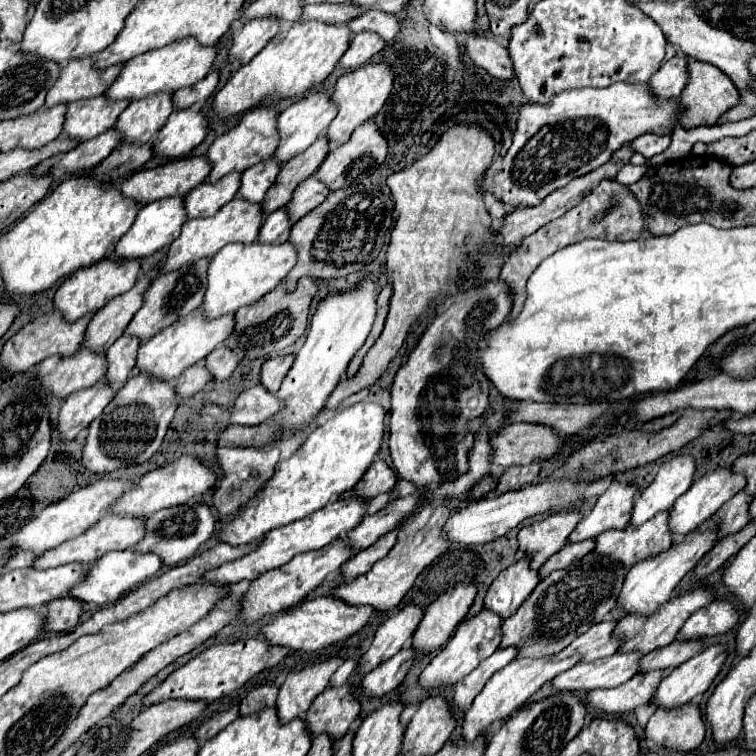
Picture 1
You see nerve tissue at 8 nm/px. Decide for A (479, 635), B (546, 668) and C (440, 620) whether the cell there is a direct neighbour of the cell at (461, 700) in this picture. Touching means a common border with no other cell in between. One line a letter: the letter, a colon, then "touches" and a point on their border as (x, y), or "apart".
A: touches (476, 667)
B: touches (488, 680)
C: apart

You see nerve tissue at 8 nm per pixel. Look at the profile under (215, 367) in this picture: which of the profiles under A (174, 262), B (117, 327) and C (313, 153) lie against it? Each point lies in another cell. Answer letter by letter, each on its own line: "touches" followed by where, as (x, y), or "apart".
A: apart
B: apart
C: apart

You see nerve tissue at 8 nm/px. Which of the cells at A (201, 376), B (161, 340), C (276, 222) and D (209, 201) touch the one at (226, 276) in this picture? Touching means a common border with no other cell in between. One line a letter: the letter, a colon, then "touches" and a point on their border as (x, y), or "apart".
A: apart
B: touches (213, 318)
C: touches (270, 244)
D: apart

